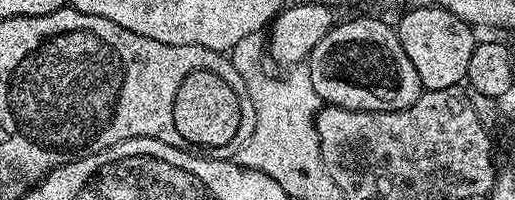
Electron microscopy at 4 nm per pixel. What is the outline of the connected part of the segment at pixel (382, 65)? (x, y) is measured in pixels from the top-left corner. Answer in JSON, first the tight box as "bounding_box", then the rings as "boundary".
{"bounding_box":[309,19,424,111],"boundary":[[[347,19],[336,22],[335,28],[311,50],[309,70],[313,89],[317,89],[320,100],[333,107],[344,107],[350,111],[400,111],[409,109],[417,101],[424,89],[413,61],[401,49],[398,30],[379,19]]]}

